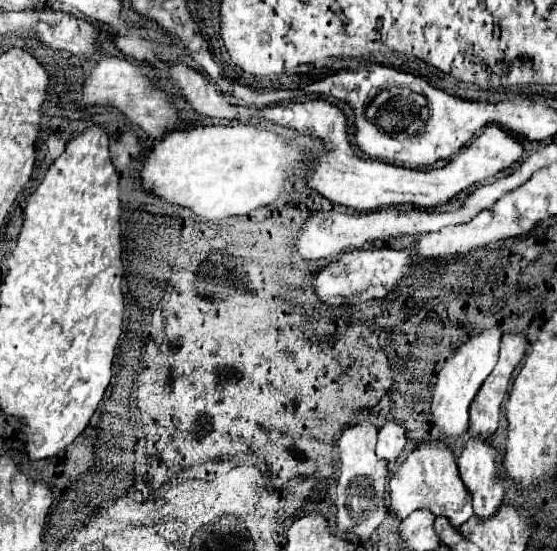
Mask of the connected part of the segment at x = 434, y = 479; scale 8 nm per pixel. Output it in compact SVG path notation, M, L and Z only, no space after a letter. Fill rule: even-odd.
M420 443L408 459L400 465L398 473L388 481L388 493L390 493L390 511L404 521L412 511L416 509L428 509L436 517L446 517L454 529L460 529L462 523L466 523L474 513L470 505L470 493L466 491L460 471L456 465L454 453L442 445L442 443Z

